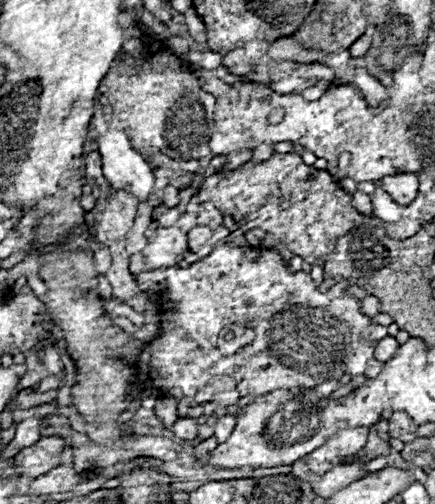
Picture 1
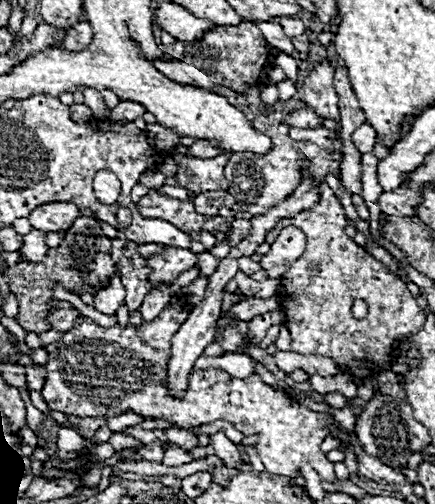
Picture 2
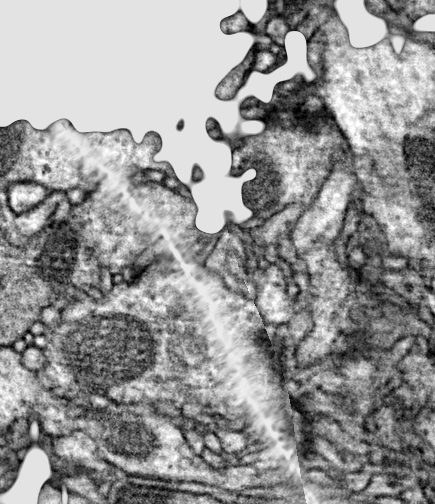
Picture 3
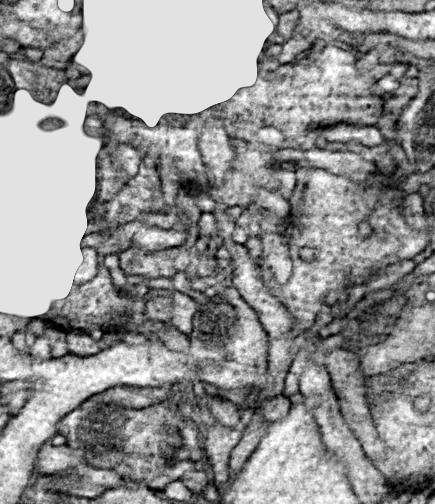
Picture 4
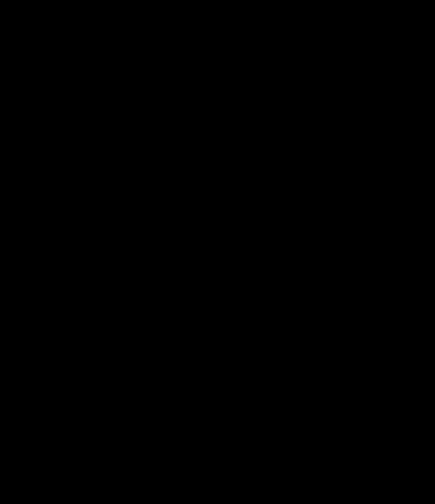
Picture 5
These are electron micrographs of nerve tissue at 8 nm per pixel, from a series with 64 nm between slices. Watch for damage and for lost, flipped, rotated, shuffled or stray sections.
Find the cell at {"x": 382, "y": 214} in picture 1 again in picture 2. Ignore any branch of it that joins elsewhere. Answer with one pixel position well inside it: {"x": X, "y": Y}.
{"x": 33, "y": 248}

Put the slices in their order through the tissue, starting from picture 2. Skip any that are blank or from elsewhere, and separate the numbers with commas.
2, 4, 3, 1

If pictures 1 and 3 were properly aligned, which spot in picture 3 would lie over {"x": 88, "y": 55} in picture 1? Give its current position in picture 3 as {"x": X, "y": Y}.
{"x": 359, "y": 113}

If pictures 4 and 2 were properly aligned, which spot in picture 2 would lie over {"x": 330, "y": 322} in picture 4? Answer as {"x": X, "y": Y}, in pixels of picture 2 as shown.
{"x": 357, "y": 211}

